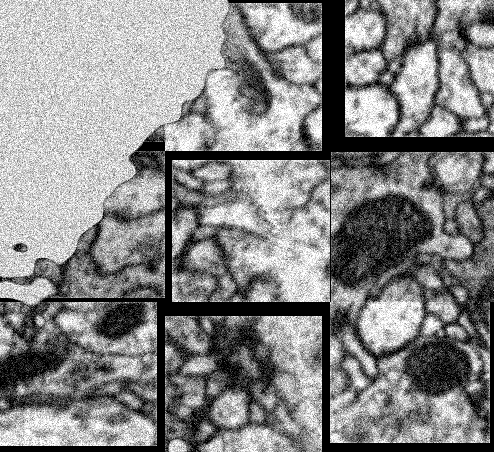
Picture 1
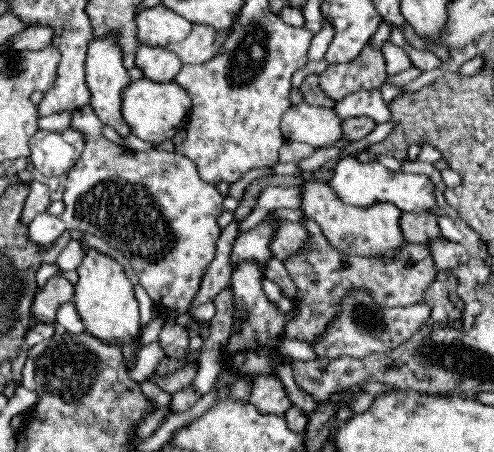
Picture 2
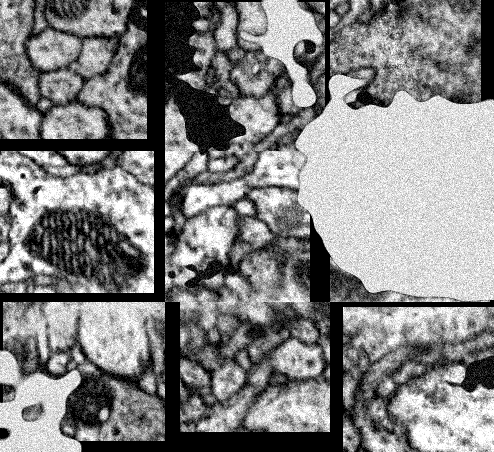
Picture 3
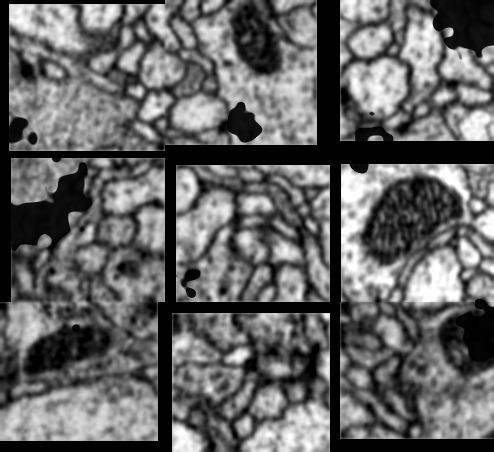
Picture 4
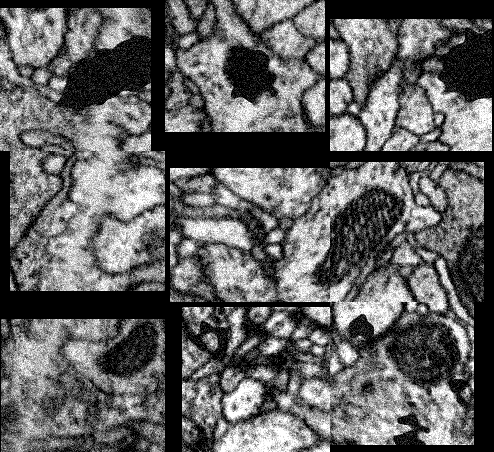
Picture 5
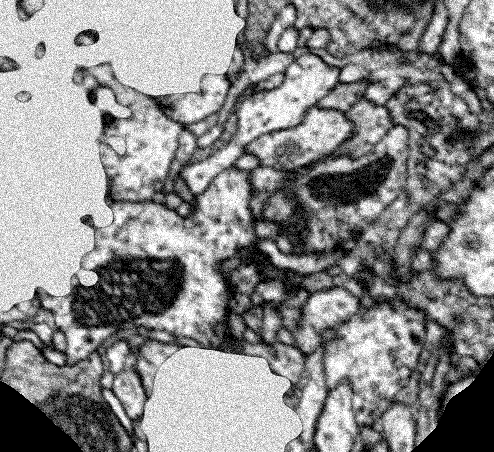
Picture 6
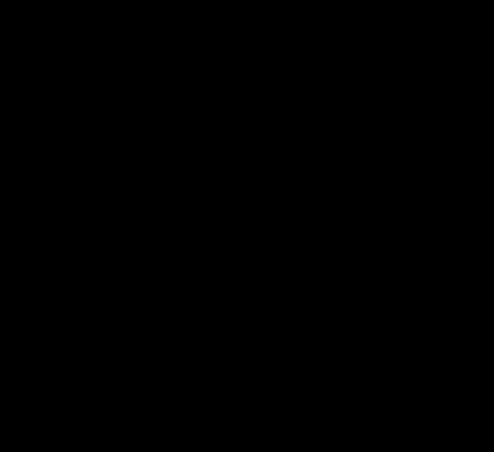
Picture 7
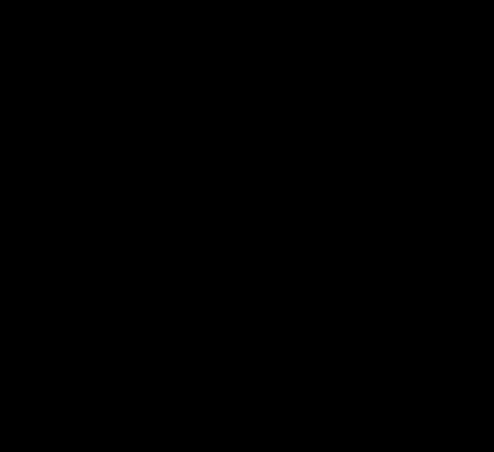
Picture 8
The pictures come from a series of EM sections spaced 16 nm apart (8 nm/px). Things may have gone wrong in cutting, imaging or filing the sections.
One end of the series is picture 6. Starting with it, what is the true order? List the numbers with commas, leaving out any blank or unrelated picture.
6, 3, 5, 1, 2, 4

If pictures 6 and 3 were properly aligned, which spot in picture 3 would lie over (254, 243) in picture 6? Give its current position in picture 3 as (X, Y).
(219, 293)

